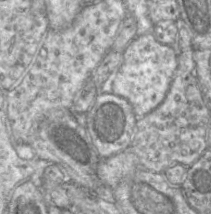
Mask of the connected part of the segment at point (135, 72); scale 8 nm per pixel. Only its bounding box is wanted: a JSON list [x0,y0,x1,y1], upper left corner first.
[100,32,178,118]

